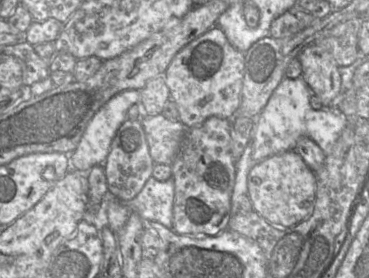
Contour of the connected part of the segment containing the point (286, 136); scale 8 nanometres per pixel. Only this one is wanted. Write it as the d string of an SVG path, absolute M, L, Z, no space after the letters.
M301 77L284 78L272 93L262 112L255 118L251 130L252 160L254 163L286 151L293 151L301 137L314 141L328 155L343 129L347 117L333 106L331 111L315 111L310 105L311 90Z

